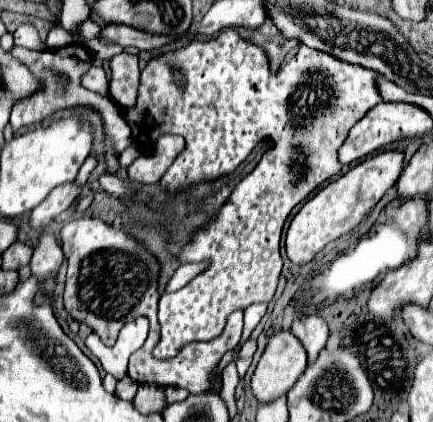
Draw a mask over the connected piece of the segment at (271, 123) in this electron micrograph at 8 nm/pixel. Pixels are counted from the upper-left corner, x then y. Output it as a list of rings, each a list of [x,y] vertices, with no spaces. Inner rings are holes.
[[[226,29],[220,35],[210,37],[208,41],[200,43],[196,41],[198,39],[192,39],[182,49],[168,51],[164,55],[150,59],[142,71],[142,87],[138,103],[134,109],[126,111],[126,113],[146,113],[148,123],[146,133],[154,131],[156,135],[182,135],[186,139],[186,149],[180,153],[180,159],[176,159],[176,165],[170,165],[170,169],[162,177],[160,181],[162,187],[176,193],[178,187],[188,187],[204,179],[206,181],[216,179],[220,175],[232,173],[262,139],[270,139],[272,147],[264,153],[264,159],[260,159],[254,171],[248,177],[244,177],[244,181],[240,181],[246,185],[236,185],[230,199],[220,209],[218,217],[210,225],[200,229],[194,241],[188,247],[184,247],[184,251],[178,255],[182,263],[210,261],[212,265],[194,281],[190,281],[184,289],[176,293],[164,293],[160,297],[158,303],[160,341],[153,351],[156,359],[173,358],[184,345],[193,341],[207,342],[216,339],[224,329],[228,313],[236,309],[246,309],[252,303],[270,301],[274,297],[278,277],[282,271],[280,233],[286,217],[316,187],[320,187],[324,181],[340,173],[342,165],[336,161],[336,153],[344,143],[344,139],[348,137],[348,131],[374,105],[382,101],[374,83],[378,73],[372,73],[370,69],[360,69],[358,65],[344,65],[342,61],[336,61],[334,57],[328,57],[326,53],[320,53],[316,49],[308,49],[306,45],[300,45],[298,53],[286,65],[282,65],[280,71],[272,73],[270,69],[265,71],[267,62],[265,51],[254,43],[242,39],[234,29]],[[172,67],[178,67],[184,73],[186,77],[184,89],[174,85]]]

